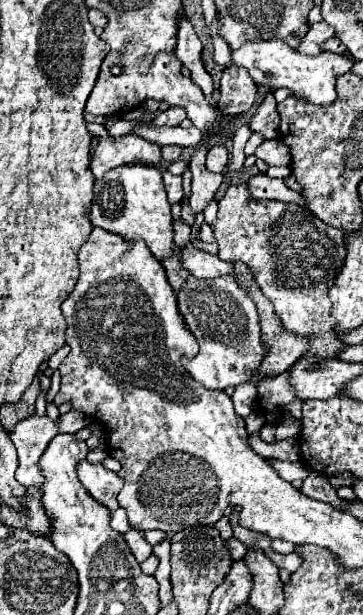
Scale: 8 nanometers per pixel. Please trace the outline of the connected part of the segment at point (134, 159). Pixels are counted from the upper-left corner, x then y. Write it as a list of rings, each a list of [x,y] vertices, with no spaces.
[[[129,134],[127,138],[101,138],[95,148],[95,156],[91,160],[91,172],[99,180],[105,172],[125,166],[125,164],[151,164],[159,166],[161,146],[153,144],[137,134]]]

